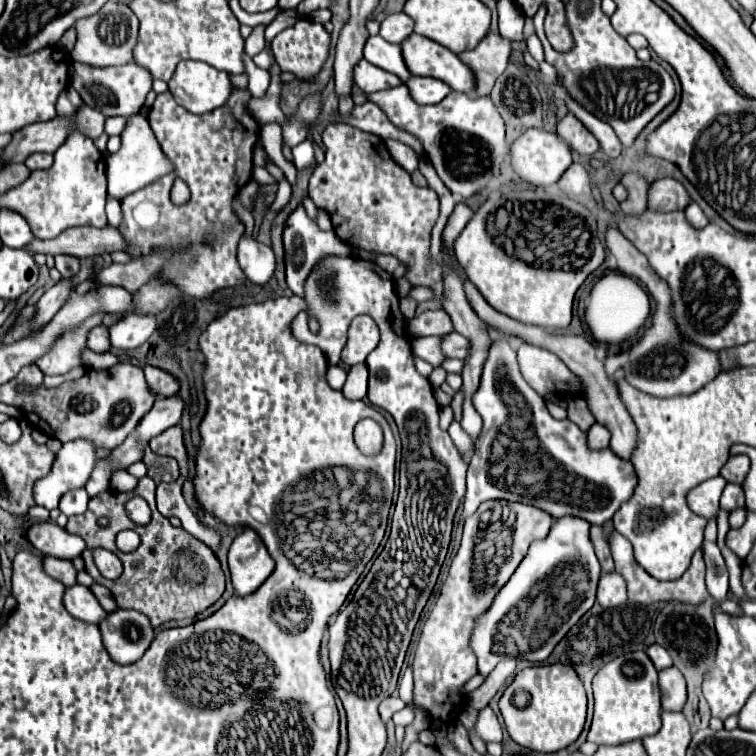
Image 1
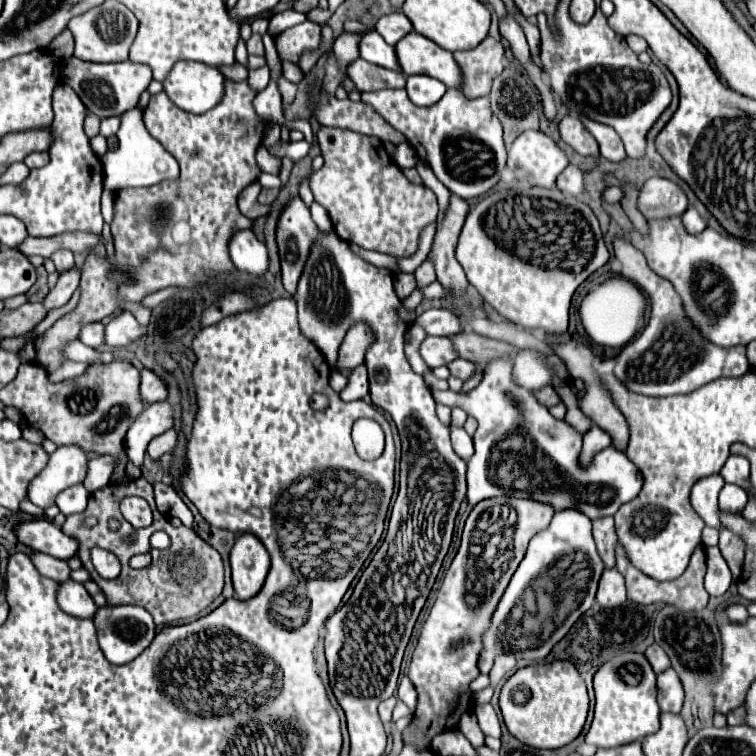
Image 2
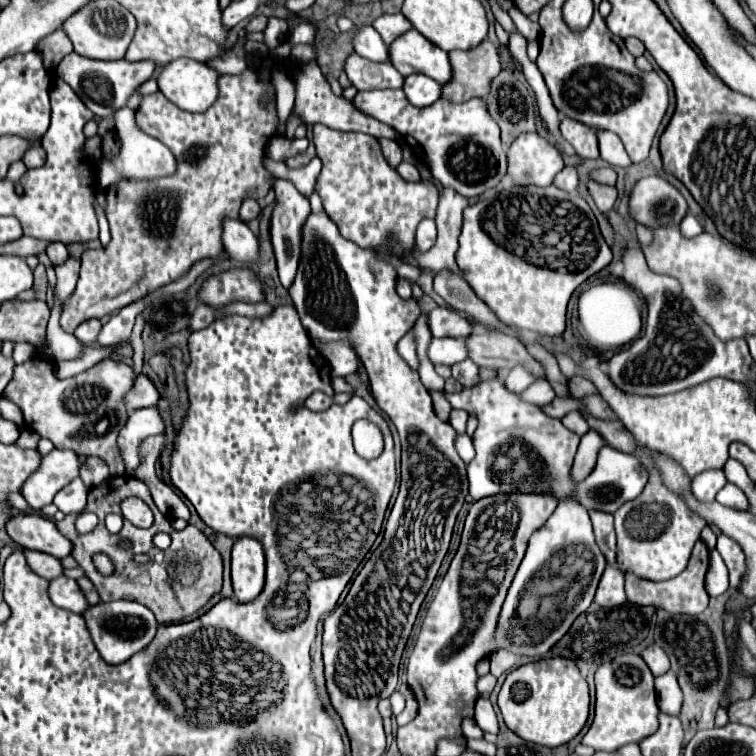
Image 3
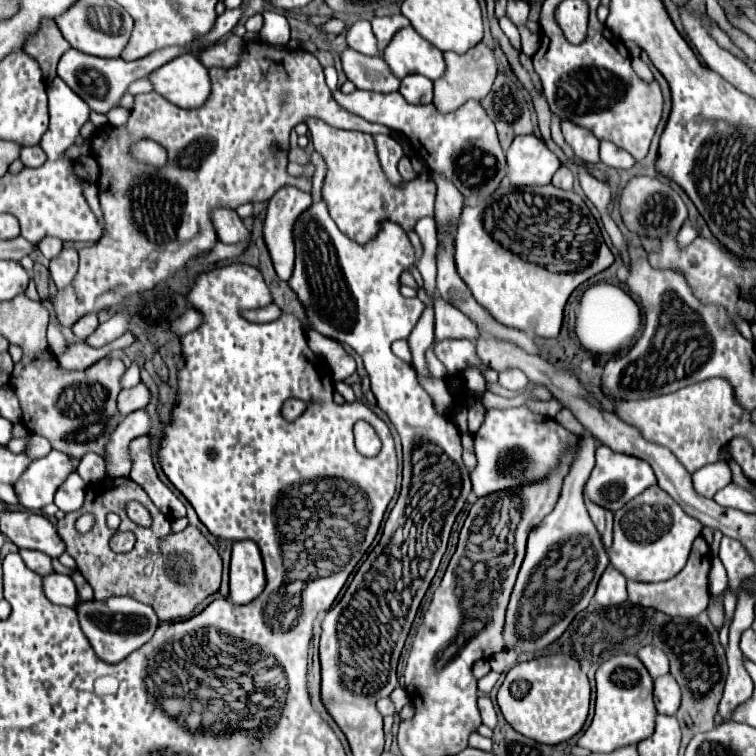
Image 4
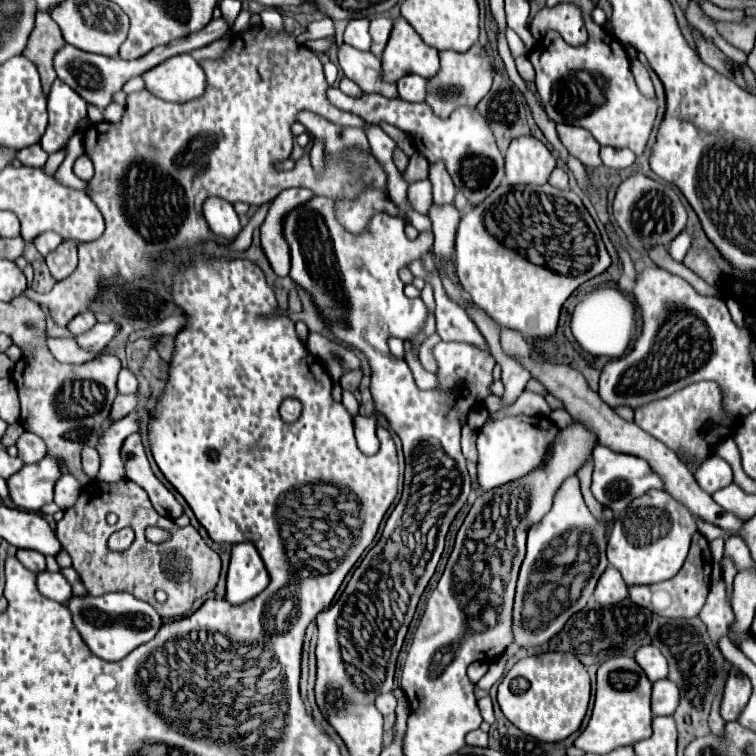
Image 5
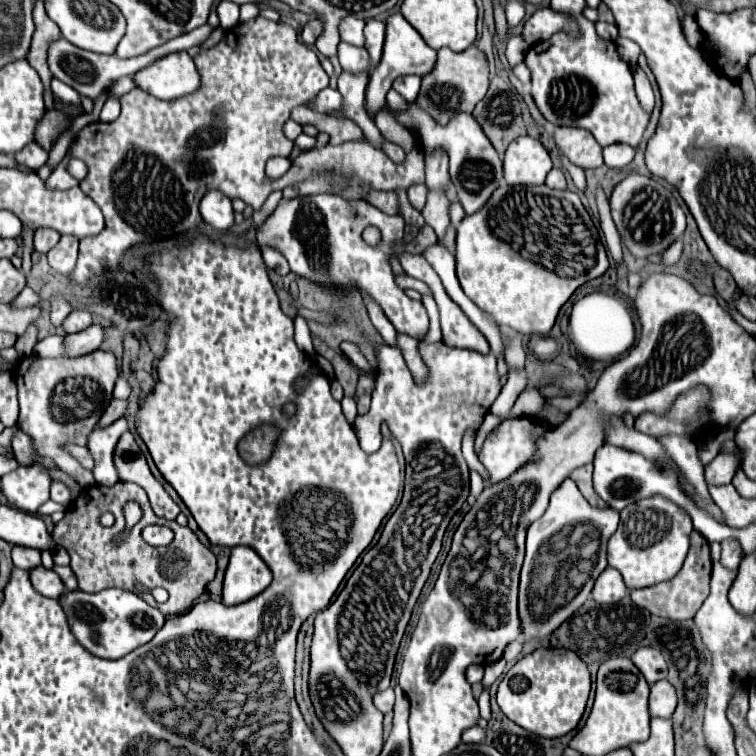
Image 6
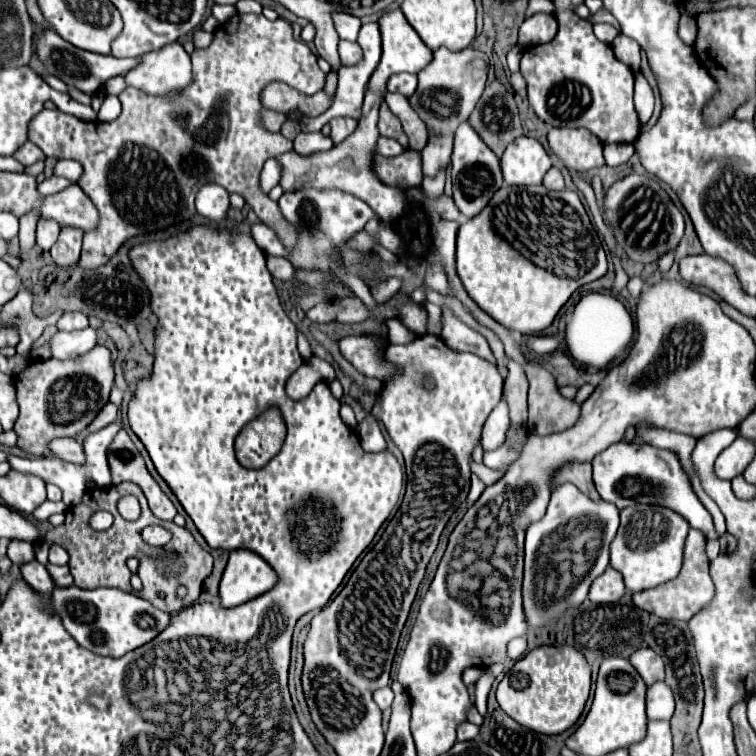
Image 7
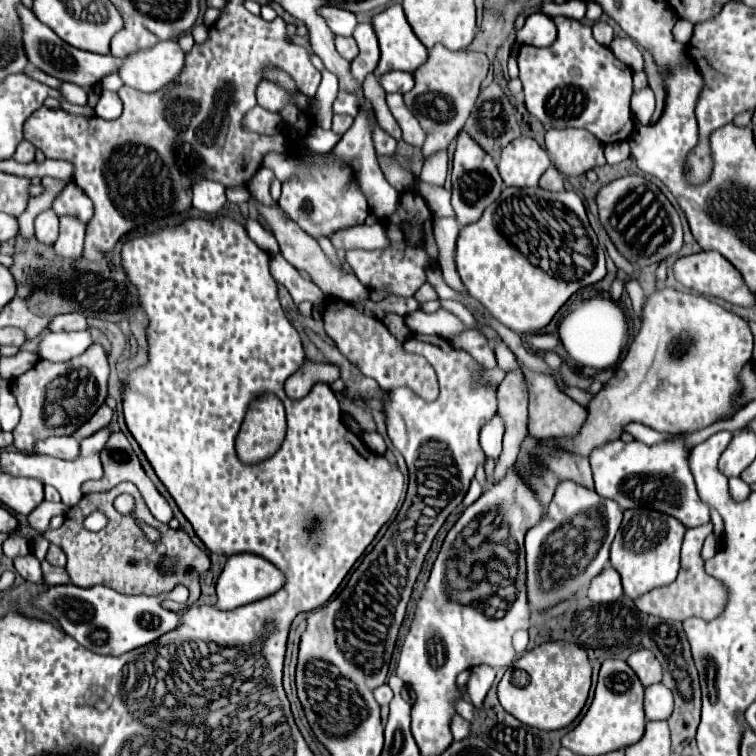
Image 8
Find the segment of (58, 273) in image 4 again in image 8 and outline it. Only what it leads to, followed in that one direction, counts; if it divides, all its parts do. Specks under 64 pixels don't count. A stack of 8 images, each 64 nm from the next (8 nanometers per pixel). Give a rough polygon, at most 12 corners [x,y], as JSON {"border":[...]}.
{"border":[[74,216],[60,218],[56,254],[78,258],[86,224]]}

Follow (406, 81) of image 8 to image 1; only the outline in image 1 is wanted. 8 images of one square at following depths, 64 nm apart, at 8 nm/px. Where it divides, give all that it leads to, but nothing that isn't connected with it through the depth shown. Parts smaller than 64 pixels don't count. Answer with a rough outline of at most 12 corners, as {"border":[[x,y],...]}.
{"border":[[410,76],[406,82],[418,104],[442,102],[450,88],[442,80]]}

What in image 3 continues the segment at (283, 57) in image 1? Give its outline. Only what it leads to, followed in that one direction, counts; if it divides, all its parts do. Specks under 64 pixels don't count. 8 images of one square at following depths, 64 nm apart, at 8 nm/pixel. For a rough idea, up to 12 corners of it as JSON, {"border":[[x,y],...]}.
{"border":[[310,24],[294,28],[288,40],[292,44],[314,42],[316,30]]}

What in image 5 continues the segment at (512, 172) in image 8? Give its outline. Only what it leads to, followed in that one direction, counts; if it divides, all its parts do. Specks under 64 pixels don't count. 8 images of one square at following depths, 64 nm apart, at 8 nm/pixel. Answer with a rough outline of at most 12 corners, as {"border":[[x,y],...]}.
{"border":[[534,136],[506,152],[510,184],[546,184],[556,160]]}

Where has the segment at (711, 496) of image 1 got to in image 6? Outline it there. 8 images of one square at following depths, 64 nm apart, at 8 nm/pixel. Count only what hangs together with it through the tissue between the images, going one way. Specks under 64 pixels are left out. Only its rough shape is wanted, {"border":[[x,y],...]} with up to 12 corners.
{"border":[[720,452],[704,470],[708,484],[732,482],[738,456]]}

